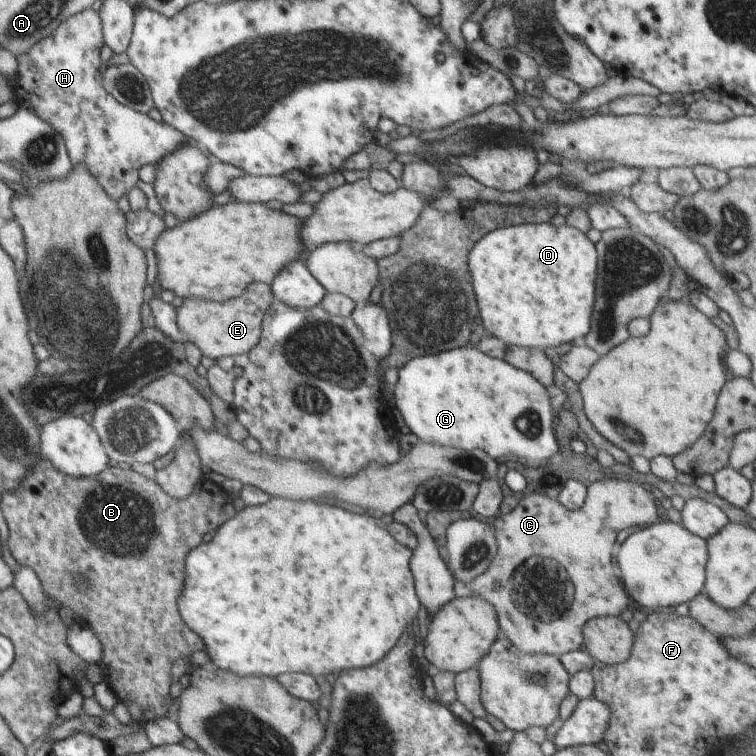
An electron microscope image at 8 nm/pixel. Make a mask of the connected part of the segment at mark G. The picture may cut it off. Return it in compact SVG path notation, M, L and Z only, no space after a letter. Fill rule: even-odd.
M469 346L412 358L397 370L394 399L404 430L430 444L467 451L482 449L497 462L508 459L525 462L529 458L547 462L554 457L559 448L555 435L556 418L546 388L530 372L516 368L504 359L482 354L476 346Z

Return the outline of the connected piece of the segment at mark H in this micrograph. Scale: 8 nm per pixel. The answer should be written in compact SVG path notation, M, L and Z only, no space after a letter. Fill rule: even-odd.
M90 8L78 14L74 13L68 16L48 38L44 38L44 42L34 44L34 48L22 56L16 56L20 78L17 76L12 81L12 86L16 94L16 103L22 108L34 110L38 118L42 118L62 136L71 168L76 168L78 164L86 164L90 174L104 188L104 192L118 202L136 186L139 180L138 172L143 166L154 165L162 158L170 156L176 148L188 142L188 137L164 121L157 122L148 114L120 104L107 92L99 68L102 64L100 50L104 43L102 20L98 16L98 11Z

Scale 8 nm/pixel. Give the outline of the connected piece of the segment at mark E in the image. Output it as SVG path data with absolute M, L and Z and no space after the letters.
M259 282L248 284L242 296L231 298L226 302L214 302L190 296L184 299L183 304L177 309L177 324L183 332L184 340L194 343L202 355L212 360L224 356L235 357L250 352L259 343L264 314L274 301L271 285Z

